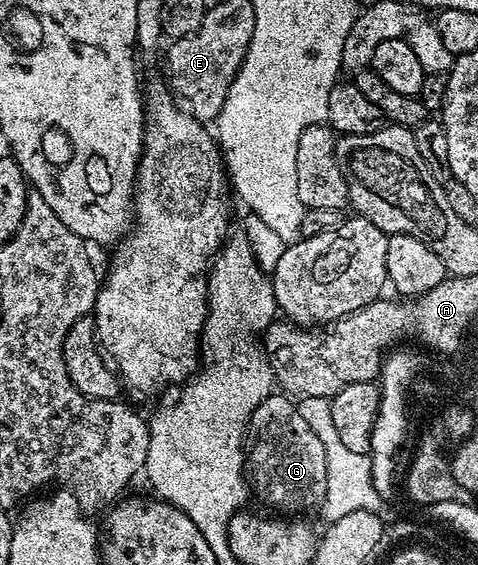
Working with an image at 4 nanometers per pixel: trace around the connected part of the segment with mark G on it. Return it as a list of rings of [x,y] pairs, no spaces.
[[[273,394],[253,410],[247,423],[245,444],[245,472],[249,477],[250,491],[254,495],[256,492],[269,507],[276,508],[279,511],[276,513],[286,514],[291,518],[302,517],[299,516],[302,512],[311,512],[314,508],[315,511],[322,509],[327,489],[325,446],[321,446],[321,438],[313,434],[313,426],[309,426],[305,418],[301,418],[299,405],[290,395]]]

